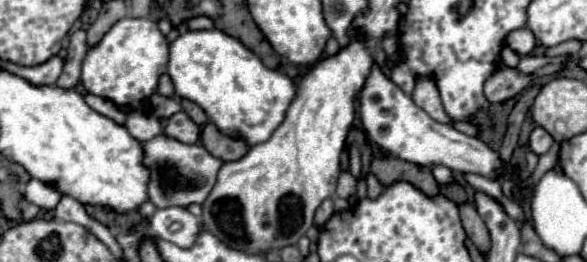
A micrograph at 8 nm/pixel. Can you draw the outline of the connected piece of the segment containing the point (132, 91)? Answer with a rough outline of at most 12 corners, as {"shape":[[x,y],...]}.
{"shape":[[124,17],[88,49],[82,85],[146,109],[168,67],[156,21]]}

